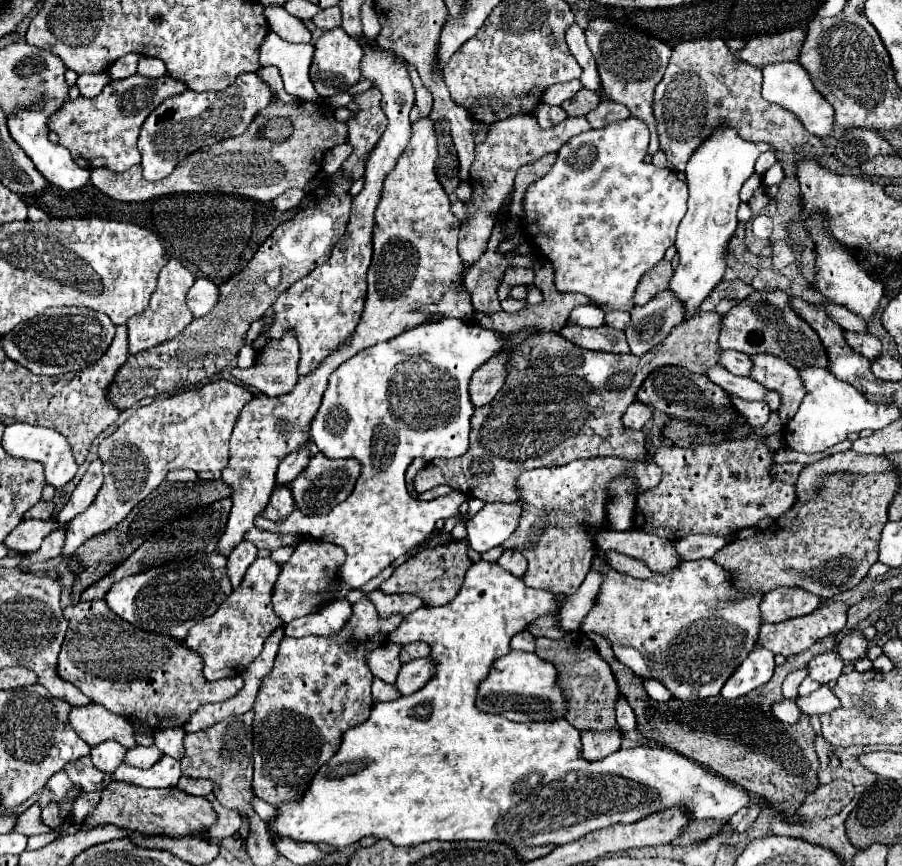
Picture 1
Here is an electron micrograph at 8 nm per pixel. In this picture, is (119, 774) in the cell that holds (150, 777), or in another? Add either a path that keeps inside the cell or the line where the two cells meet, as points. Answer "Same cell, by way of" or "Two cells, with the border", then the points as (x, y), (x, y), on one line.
Same cell, by way of (134, 774)

